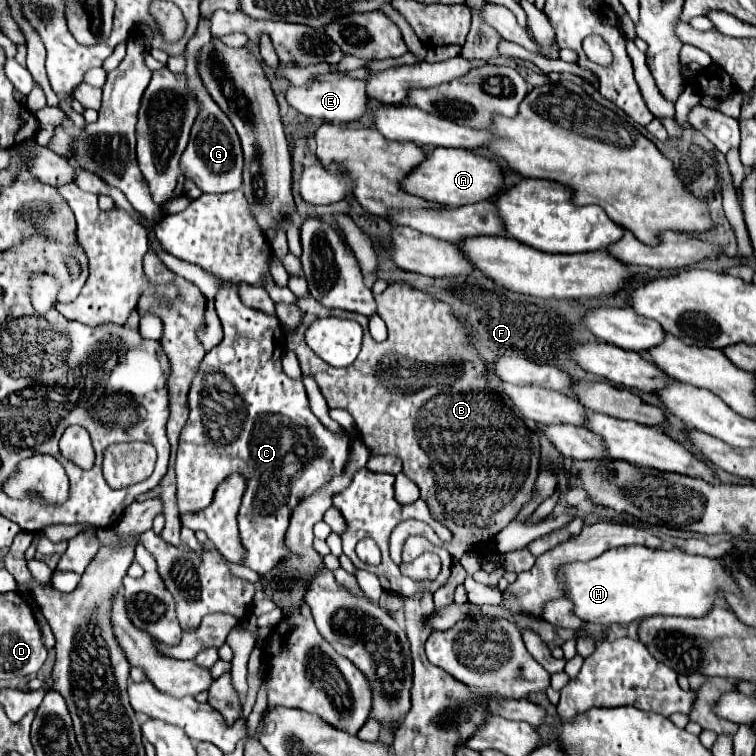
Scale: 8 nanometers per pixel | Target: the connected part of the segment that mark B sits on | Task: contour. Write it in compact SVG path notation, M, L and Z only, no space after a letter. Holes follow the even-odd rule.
M392 282L378 296L376 304L380 318L388 326L386 342L372 340L364 316L338 308L324 308L310 294L300 296L296 298L296 306L302 312L302 322L286 336L286 346L298 356L302 374L316 380L328 406L344 408L354 416L356 428L372 454L394 454L402 458L404 474L418 484L422 500L428 502L432 516L452 532L452 540L444 546L454 558L460 558L506 528L518 516L522 506L532 500L540 470L538 434L530 430L524 420L504 404L502 396L488 386L488 368L472 346L472 328L460 322L446 302L408 286L406 282ZM324 316L356 320L364 328L362 350L346 368L332 368L324 360L316 360L316 354L304 342L304 330L316 318Z

